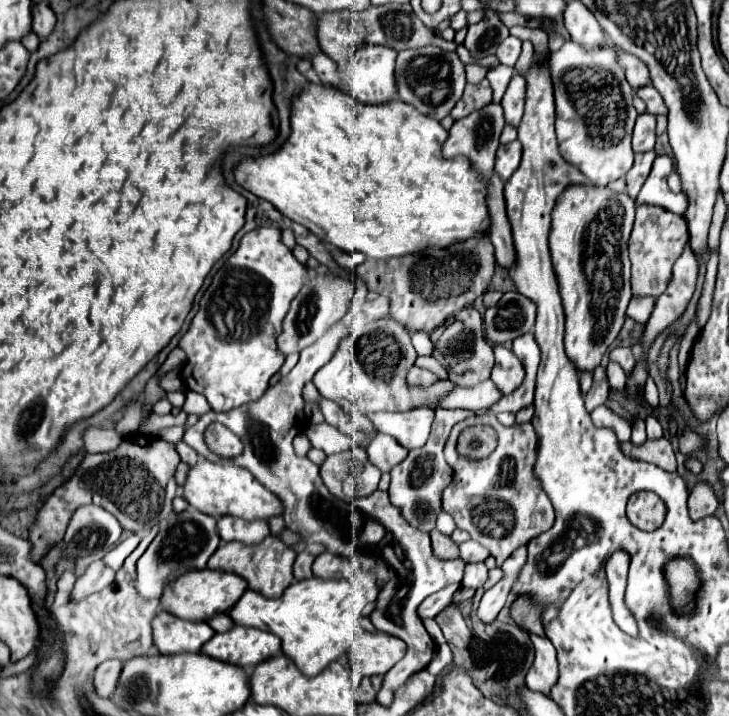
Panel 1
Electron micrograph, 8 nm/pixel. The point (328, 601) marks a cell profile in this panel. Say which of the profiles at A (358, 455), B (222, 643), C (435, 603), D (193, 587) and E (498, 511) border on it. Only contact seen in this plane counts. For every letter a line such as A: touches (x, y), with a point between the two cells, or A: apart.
A: apart
B: touches (263, 630)
C: apart
D: touches (238, 599)
E: apart

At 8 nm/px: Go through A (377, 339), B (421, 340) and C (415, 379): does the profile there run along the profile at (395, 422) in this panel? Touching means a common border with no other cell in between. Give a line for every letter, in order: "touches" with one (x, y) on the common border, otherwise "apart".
A: touches (395, 411)
B: apart
C: apart

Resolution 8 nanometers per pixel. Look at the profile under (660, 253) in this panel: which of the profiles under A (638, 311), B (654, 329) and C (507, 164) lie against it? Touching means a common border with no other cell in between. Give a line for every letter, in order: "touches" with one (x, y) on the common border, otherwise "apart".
A: touches (645, 295)
B: touches (672, 269)
C: apart

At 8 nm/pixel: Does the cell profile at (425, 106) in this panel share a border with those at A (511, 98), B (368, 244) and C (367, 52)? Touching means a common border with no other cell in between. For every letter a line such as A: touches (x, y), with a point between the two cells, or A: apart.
A: apart
B: touches (416, 109)
C: touches (394, 75)

